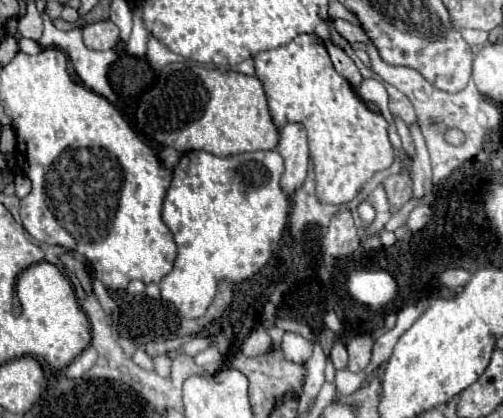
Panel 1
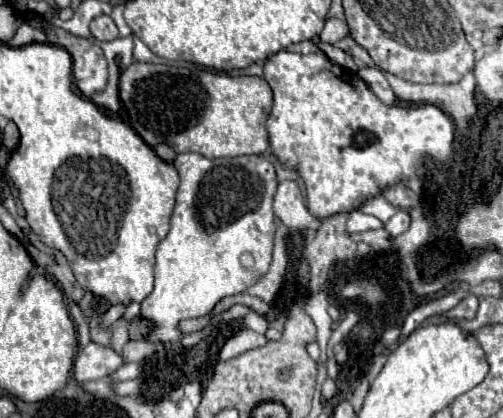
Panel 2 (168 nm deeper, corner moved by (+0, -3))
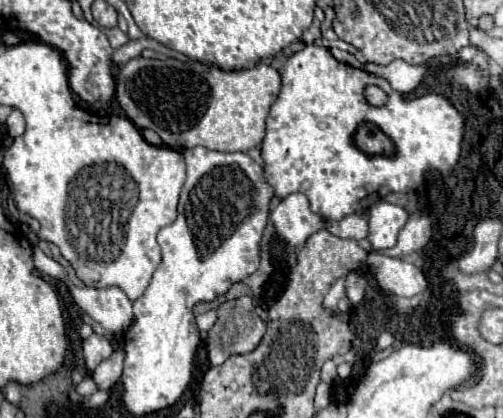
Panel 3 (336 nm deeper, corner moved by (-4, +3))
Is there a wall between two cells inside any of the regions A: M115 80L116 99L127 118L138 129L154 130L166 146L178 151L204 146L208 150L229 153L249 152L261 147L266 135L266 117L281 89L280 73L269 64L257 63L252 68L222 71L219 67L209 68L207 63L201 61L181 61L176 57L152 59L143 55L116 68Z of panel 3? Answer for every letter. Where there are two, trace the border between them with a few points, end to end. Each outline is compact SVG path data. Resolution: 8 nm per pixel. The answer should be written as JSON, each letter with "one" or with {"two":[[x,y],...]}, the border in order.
{"A":"one"}

